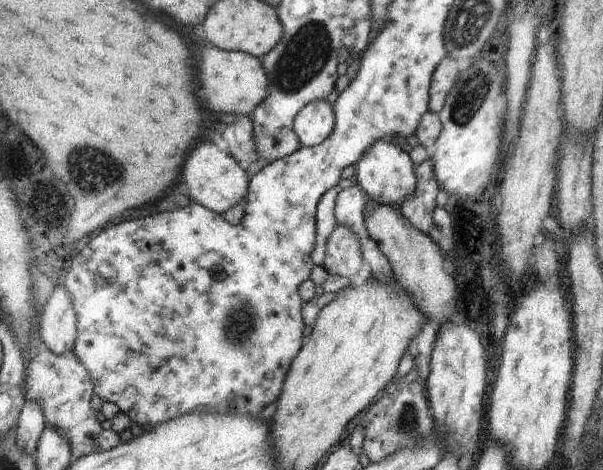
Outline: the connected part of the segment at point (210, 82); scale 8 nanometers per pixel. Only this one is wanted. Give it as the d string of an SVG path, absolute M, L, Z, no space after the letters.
M202 42L202 56L198 60L200 88L198 98L214 114L252 115L252 110L268 96L268 78L260 64L260 59L237 51L215 48L210 42Z

